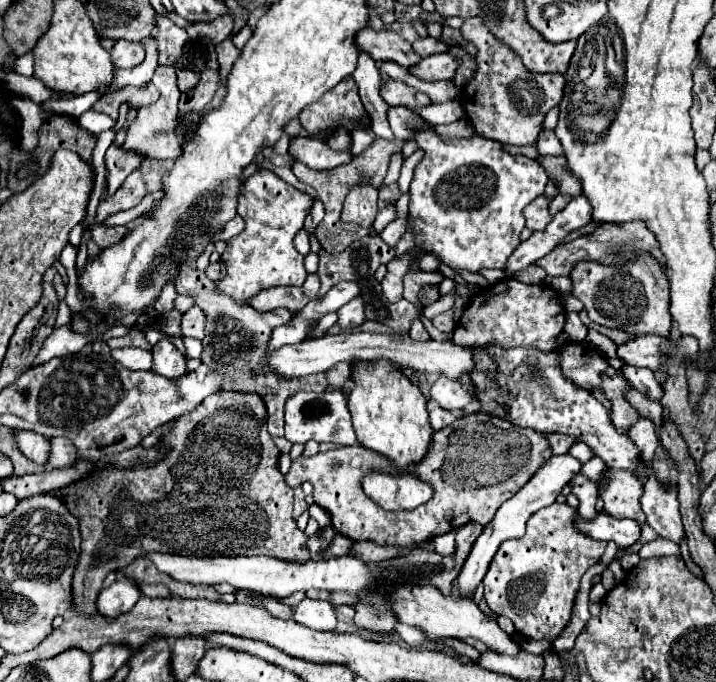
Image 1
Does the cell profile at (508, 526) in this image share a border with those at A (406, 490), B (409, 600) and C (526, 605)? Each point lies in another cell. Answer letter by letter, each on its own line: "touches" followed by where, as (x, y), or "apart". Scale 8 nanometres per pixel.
A: apart
B: touches (461, 596)
C: touches (514, 538)

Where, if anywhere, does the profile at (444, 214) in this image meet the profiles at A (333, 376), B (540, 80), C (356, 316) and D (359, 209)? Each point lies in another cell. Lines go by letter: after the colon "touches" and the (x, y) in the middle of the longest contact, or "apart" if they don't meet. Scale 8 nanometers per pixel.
A: apart
B: touches (488, 138)
C: apart
D: apart

